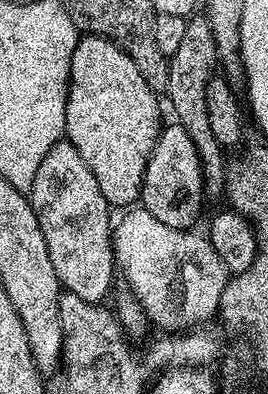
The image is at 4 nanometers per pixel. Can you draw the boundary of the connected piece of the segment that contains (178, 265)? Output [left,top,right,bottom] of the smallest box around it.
[112,206,230,334]

